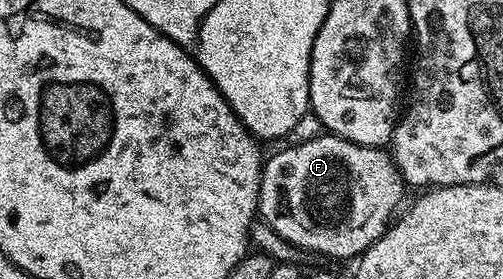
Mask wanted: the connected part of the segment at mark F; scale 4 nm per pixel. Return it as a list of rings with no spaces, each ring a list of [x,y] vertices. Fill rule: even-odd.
[[[329,134],[285,147],[271,160],[269,157],[263,163],[257,215],[280,238],[286,239],[306,254],[319,252],[334,260],[351,261],[361,257],[385,234],[392,217],[399,211],[398,203],[402,200],[404,181],[394,164],[394,157],[389,151],[360,146],[356,142],[348,142]]]

